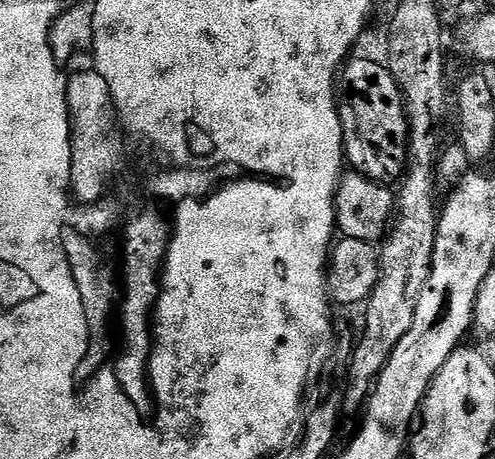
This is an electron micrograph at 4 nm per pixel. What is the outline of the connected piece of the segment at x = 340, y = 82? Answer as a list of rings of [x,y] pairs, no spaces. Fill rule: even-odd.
[[[354,59],[341,68],[336,79],[336,106],[340,125],[342,126],[342,149],[344,159],[350,163],[355,172],[367,175],[375,183],[390,185],[401,180],[406,174],[408,162],[408,140],[410,137],[410,125],[406,122],[406,104],[402,101],[402,91],[398,82],[392,77],[392,73],[386,68],[385,62],[374,59]]]

